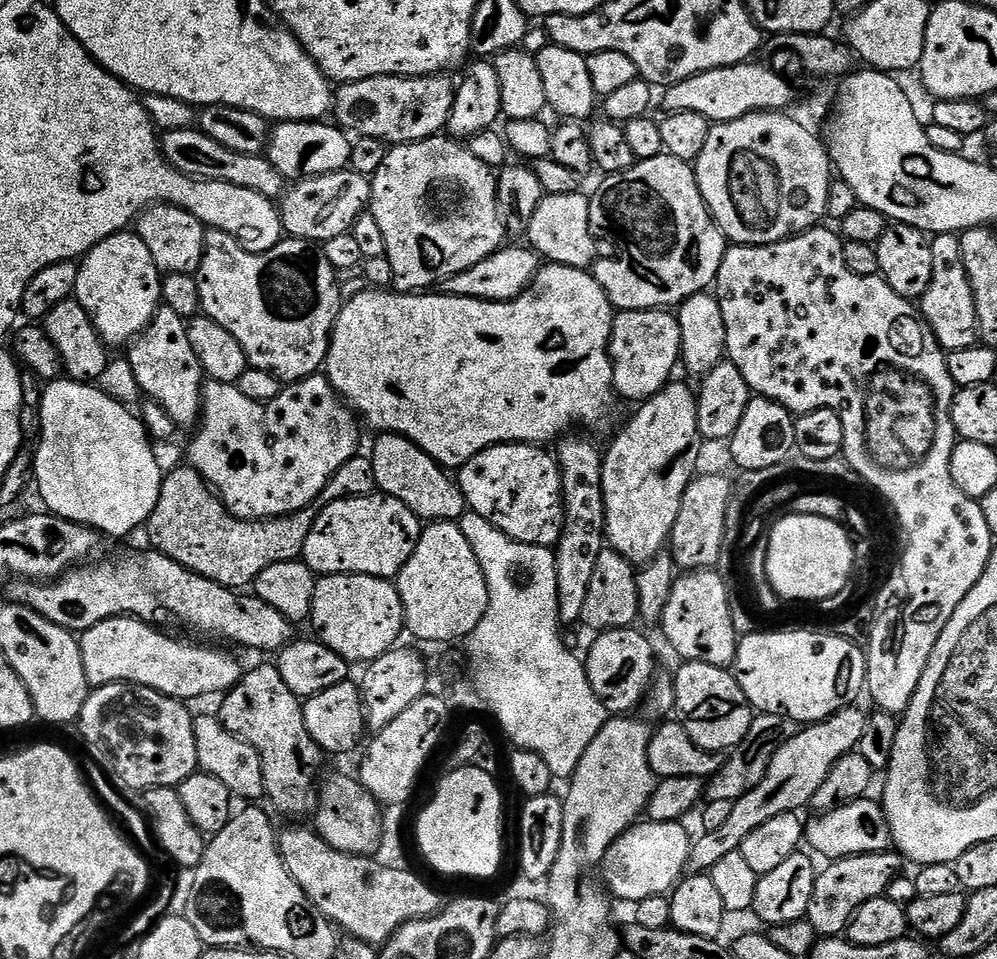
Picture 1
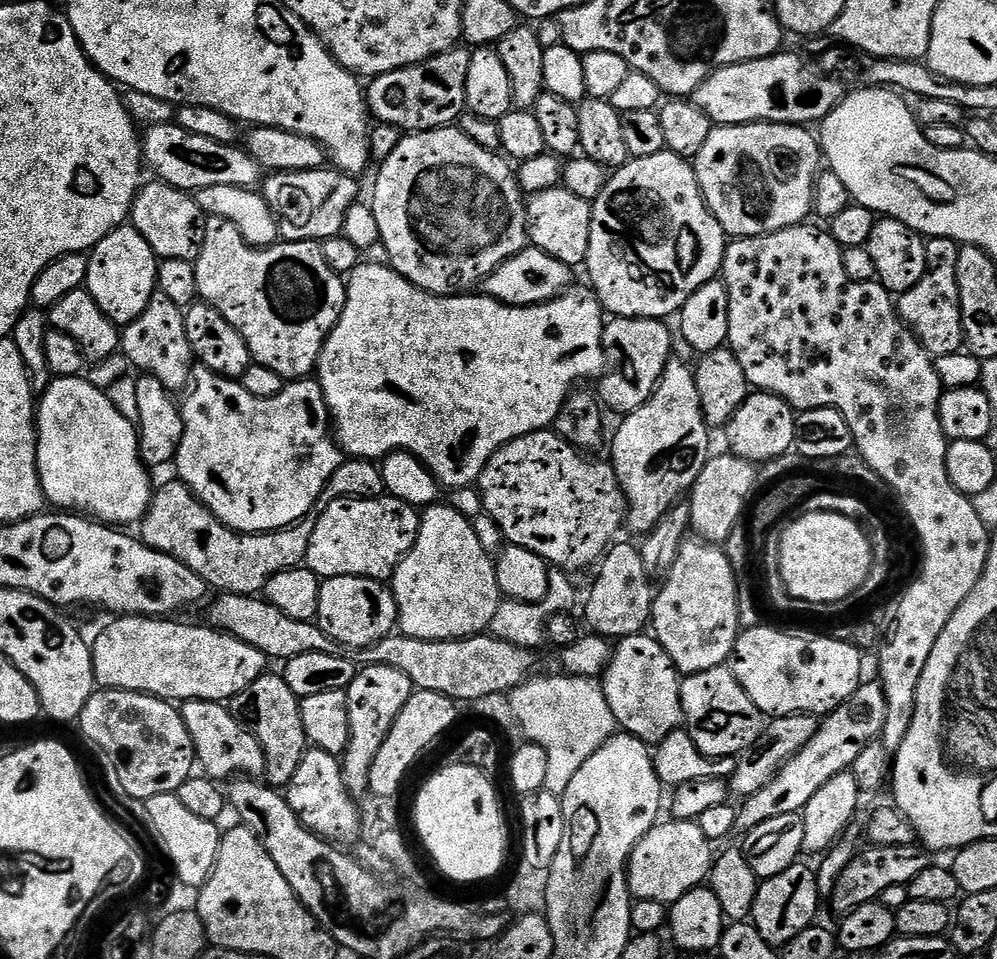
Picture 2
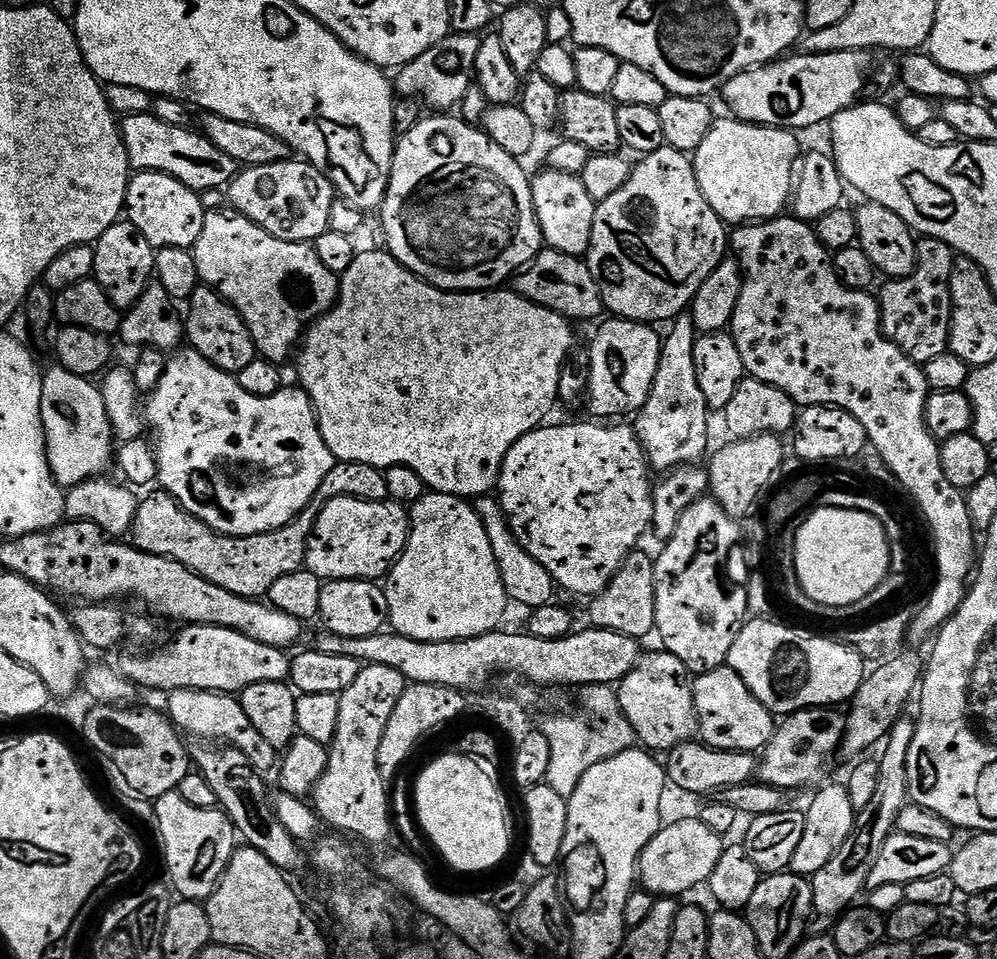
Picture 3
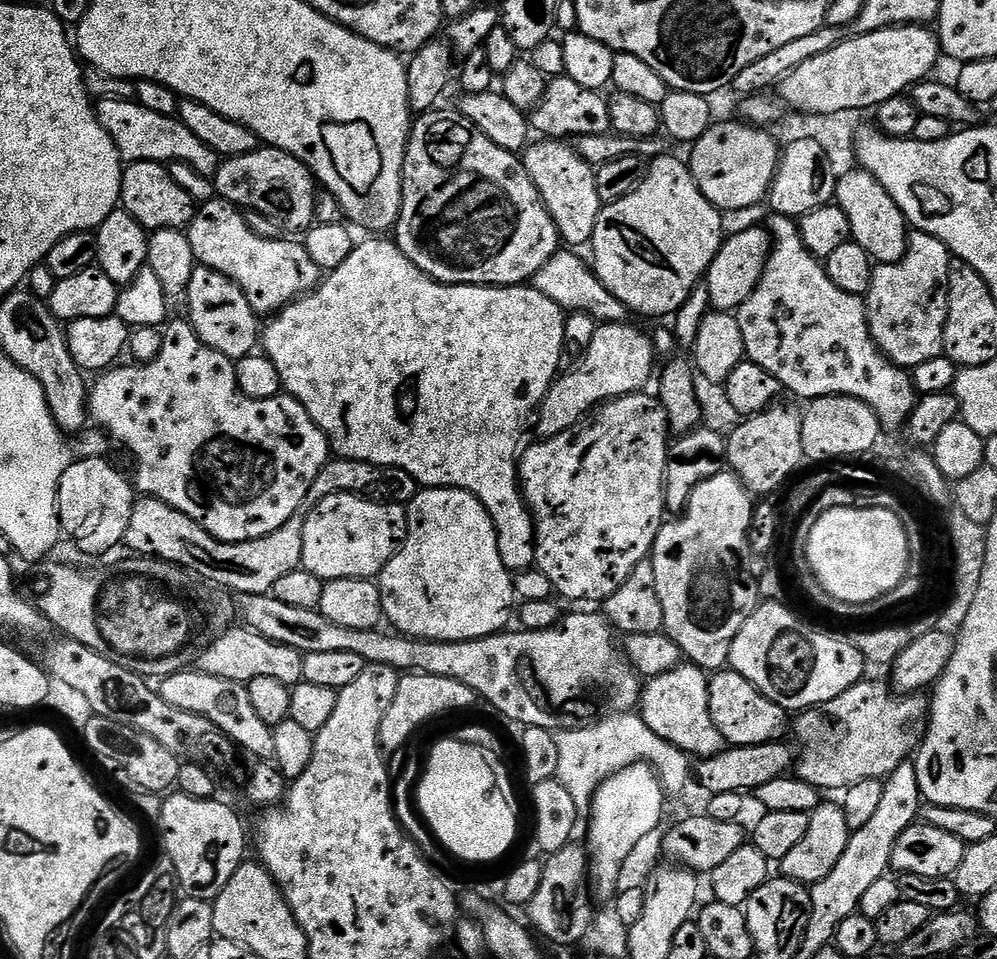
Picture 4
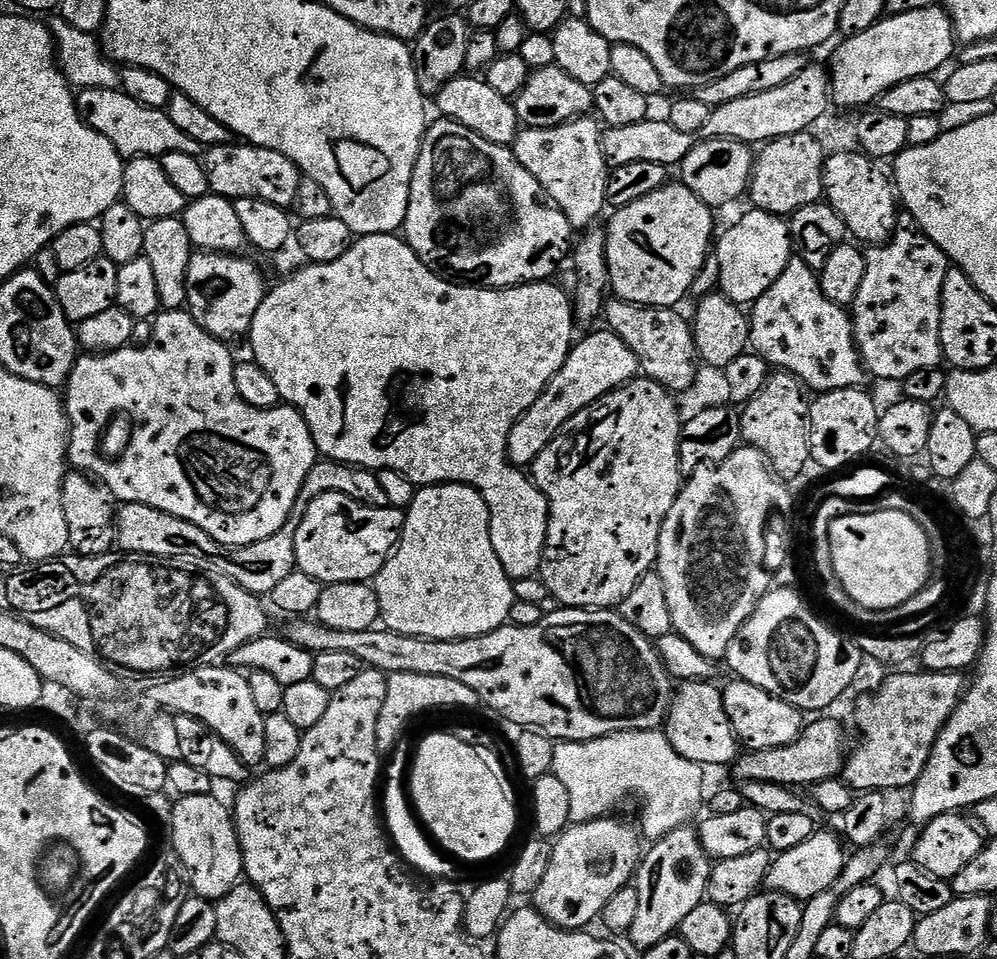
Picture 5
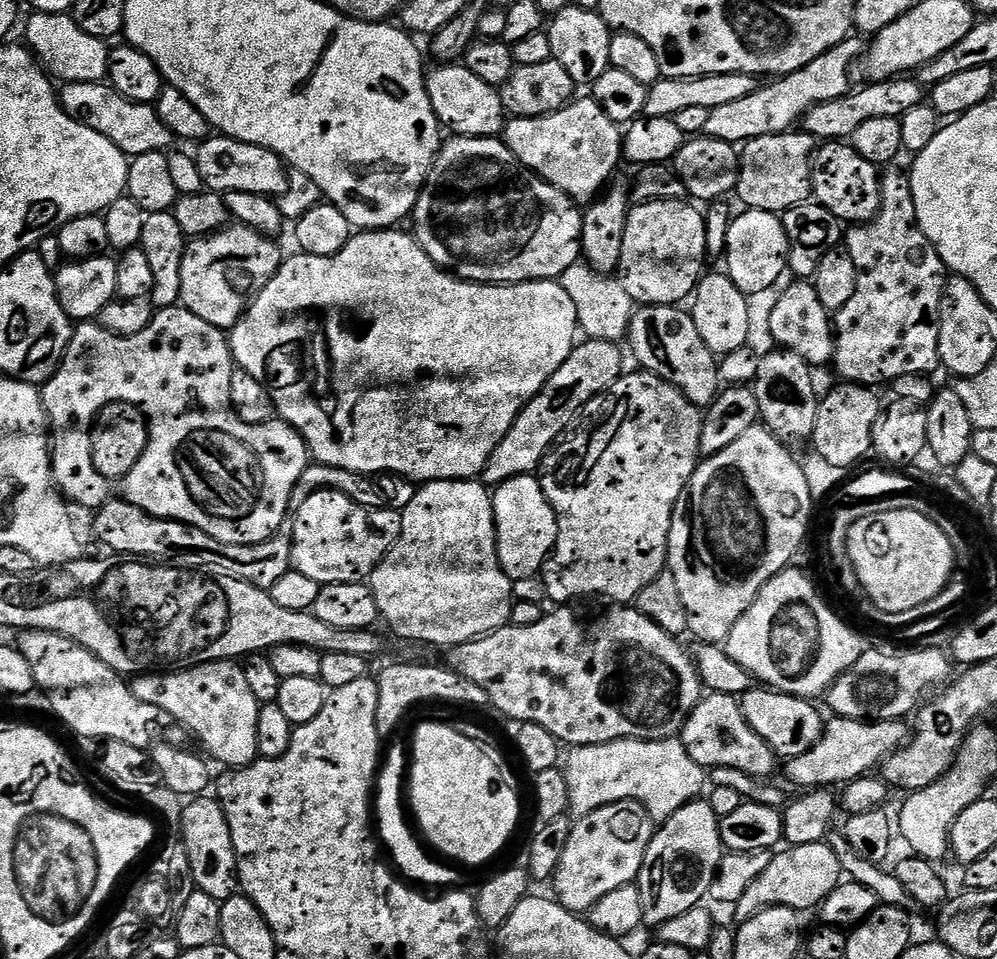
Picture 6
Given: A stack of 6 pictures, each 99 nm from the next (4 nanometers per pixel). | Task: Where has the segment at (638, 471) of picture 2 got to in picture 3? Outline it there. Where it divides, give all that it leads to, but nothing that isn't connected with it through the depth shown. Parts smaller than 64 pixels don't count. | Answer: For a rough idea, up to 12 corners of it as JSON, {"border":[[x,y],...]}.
{"border":[[691,315],[671,321],[634,420],[649,465],[705,459]]}

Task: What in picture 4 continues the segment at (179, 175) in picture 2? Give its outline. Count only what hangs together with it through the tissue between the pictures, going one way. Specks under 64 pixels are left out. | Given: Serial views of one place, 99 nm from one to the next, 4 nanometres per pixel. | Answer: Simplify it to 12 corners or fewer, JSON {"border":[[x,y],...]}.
{"border":[[96,100],[121,161],[177,160],[215,177],[222,158],[176,116]]}

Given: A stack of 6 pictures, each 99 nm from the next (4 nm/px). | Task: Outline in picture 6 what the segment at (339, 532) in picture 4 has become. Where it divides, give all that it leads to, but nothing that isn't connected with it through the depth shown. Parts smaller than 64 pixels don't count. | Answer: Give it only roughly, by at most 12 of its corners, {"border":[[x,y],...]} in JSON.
{"border":[[310,494],[294,510],[292,568],[359,584],[402,530],[395,508]]}

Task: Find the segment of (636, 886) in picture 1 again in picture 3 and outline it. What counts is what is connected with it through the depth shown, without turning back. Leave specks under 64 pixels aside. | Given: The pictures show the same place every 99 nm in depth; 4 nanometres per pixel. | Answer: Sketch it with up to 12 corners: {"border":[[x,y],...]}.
{"border":[[698,818],[665,823],[639,883],[680,898],[707,885],[725,841]]}

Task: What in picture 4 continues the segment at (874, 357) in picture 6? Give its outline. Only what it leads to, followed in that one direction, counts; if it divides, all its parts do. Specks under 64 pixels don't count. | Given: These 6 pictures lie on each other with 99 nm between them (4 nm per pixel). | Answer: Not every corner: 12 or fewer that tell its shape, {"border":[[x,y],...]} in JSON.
{"border":[[913,231],[876,264],[868,330],[911,370],[944,355],[953,255]]}

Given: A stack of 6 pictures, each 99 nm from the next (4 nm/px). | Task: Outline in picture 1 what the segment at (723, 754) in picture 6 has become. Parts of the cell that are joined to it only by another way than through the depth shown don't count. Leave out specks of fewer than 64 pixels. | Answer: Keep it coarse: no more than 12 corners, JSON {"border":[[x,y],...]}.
{"border":[[639,627],[606,630],[584,669],[609,713],[632,714],[657,675]]}

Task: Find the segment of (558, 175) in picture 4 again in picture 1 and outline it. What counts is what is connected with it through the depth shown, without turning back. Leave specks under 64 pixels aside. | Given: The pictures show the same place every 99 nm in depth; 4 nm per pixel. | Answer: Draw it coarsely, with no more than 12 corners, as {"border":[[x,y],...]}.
{"border":[[543,195],[527,243],[549,264],[598,259],[589,197]]}

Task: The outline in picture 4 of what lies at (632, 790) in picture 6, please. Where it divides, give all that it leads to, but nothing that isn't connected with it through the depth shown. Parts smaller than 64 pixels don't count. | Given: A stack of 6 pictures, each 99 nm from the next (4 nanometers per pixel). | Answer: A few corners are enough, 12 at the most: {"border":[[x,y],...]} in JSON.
{"border":[[635,711],[555,733],[577,813],[600,783],[646,764],[665,793],[690,784],[690,757]]}

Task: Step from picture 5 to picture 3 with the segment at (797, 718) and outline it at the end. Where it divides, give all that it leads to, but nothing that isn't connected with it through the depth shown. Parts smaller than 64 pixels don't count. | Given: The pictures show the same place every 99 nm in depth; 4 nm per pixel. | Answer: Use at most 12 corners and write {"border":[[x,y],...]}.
{"border":[[733,668],[692,681],[698,736],[710,748],[756,754],[773,713]]}

